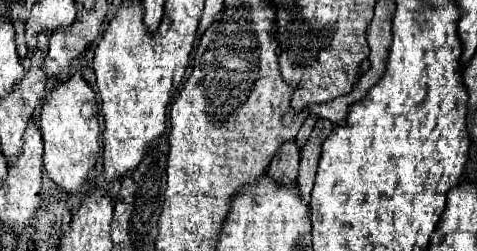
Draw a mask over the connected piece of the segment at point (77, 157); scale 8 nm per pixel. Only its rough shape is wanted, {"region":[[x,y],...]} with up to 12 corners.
{"region":[[73,74],[45,100],[43,166],[81,192],[99,154],[95,92]]}

